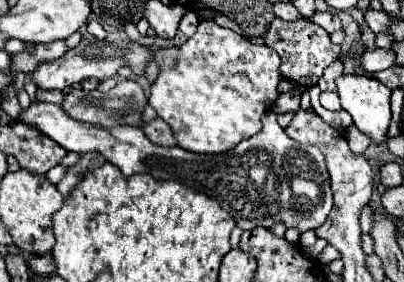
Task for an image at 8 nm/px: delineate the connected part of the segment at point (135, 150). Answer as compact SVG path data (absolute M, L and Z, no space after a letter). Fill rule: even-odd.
M33 102L27 110L21 112L21 118L25 124L35 126L45 136L61 144L61 148L67 152L103 154L123 172L123 176L147 172L155 180L179 180L189 188L205 192L207 196L215 198L243 230L253 230L259 226L269 228L277 222L283 222L287 228L297 228L303 234L307 230L319 228L333 208L329 174L321 150L291 140L277 124L273 110L265 112L263 130L257 136L243 140L235 150L225 154L195 154L179 146L157 146L145 138L141 128L101 128L73 120L57 104Z

